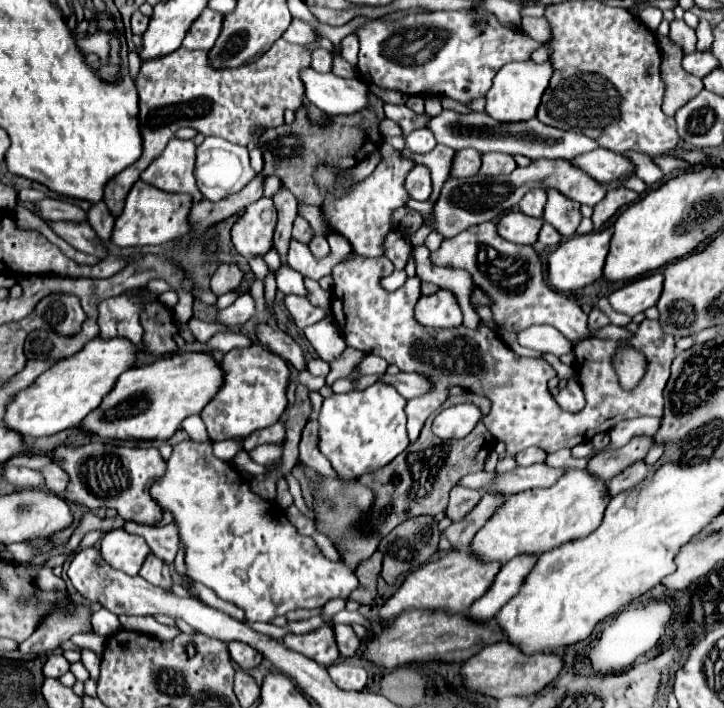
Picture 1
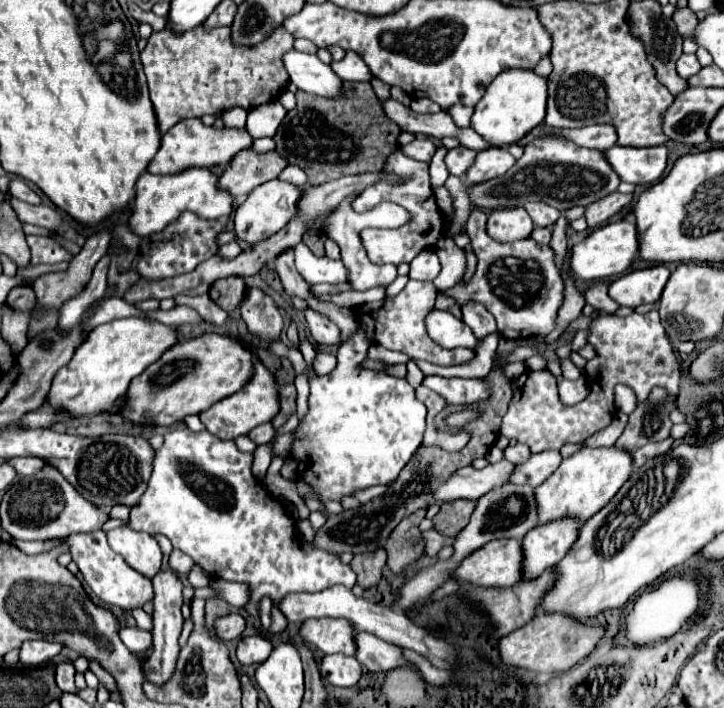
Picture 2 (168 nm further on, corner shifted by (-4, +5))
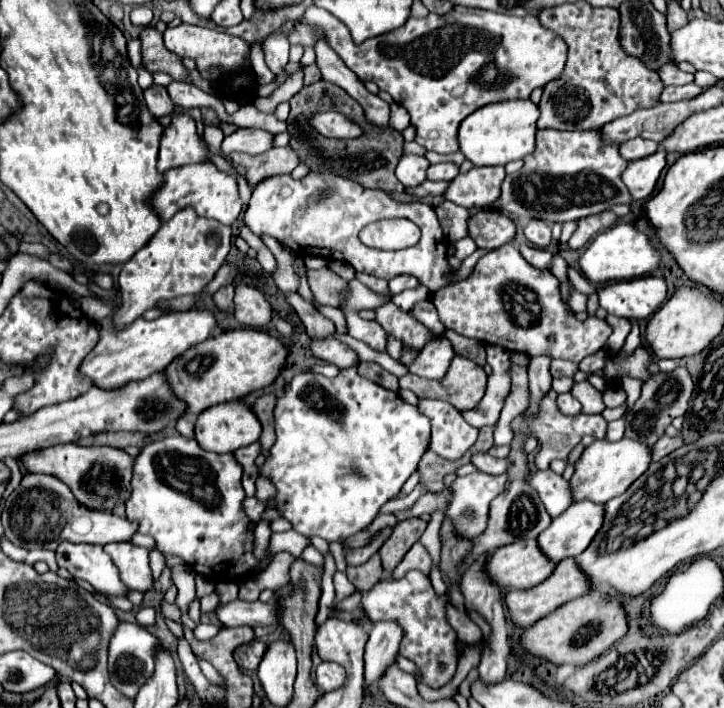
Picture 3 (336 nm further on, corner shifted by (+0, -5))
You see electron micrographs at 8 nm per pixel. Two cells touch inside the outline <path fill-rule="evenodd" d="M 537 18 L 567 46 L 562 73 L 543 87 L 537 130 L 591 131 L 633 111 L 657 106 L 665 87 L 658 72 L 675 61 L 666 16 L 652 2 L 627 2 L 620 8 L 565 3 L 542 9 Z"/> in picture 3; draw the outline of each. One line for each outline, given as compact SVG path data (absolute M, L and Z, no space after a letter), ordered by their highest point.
M586 2L565 3L542 9L537 16L540 25L562 38L567 46L567 59L562 73L544 85L544 93L538 103L540 117L537 130L591 131L605 123L633 114L633 111L657 106L664 85L658 75L637 58L626 54L619 41L620 16L618 8L591 7Z
M627 2L622 4L618 11L619 41L626 54L637 58L647 69L654 72L660 72L661 67L667 64L675 64L673 54L671 54L671 34L668 32L665 14L659 13L652 2Z

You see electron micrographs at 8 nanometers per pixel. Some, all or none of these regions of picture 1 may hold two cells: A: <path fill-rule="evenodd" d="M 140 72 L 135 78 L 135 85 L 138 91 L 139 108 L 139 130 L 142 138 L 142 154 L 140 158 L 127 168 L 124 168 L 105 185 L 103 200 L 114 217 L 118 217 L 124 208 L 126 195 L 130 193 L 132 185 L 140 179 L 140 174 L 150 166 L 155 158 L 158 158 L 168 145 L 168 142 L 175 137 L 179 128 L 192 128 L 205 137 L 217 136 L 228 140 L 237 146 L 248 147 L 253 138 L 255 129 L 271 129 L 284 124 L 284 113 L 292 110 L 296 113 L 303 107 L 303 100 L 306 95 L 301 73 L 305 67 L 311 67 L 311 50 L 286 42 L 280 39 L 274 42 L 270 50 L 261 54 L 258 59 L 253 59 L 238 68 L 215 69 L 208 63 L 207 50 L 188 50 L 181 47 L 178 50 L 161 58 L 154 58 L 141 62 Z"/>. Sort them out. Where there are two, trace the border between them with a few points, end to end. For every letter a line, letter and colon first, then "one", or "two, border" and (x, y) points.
A: one

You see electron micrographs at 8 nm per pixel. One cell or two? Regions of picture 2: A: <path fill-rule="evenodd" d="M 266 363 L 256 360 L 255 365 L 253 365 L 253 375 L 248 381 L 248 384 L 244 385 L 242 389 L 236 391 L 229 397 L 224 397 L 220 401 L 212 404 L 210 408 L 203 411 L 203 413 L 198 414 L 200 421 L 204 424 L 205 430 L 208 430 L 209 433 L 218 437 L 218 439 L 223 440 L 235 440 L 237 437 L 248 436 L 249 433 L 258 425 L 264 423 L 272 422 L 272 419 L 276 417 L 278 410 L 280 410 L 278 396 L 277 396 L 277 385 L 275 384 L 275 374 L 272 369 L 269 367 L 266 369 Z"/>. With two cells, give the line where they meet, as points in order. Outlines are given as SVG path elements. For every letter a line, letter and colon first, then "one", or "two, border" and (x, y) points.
A: one

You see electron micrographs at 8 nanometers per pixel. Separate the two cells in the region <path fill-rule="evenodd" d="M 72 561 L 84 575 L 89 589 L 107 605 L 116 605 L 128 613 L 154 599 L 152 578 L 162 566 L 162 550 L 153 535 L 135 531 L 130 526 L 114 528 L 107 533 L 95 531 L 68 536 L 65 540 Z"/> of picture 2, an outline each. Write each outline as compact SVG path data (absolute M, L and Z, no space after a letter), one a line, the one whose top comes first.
M125 526L108 531L107 543L144 577L152 580L161 570L163 554L155 536Z
M95 531L79 533L68 536L65 540L72 561L79 567L84 575L83 581L89 589L99 598L99 601L107 605L116 605L128 613L134 608L143 607L148 601L154 599L154 590L151 579L144 577L135 569L132 569L121 555L112 550L107 543L107 533Z

